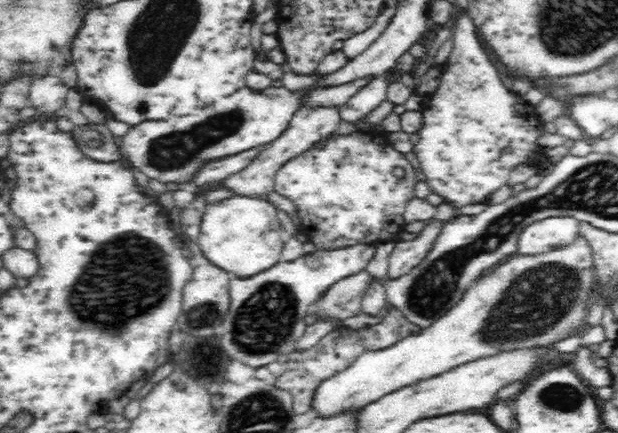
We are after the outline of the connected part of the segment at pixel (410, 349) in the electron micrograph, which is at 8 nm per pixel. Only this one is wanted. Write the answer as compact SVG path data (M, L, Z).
M577 235L570 243L558 249L533 256L511 256L502 262L503 264L495 266L491 272L488 271L469 286L463 293L463 298L457 302L457 306L453 306L443 318L434 321L433 326L422 329L421 334L405 338L389 348L366 351L349 368L323 382L313 398L313 409L317 416L333 415L347 409L361 409L404 386L504 350L553 344L557 340L567 338L569 331L583 324L595 288L598 286L593 251L583 235Z

